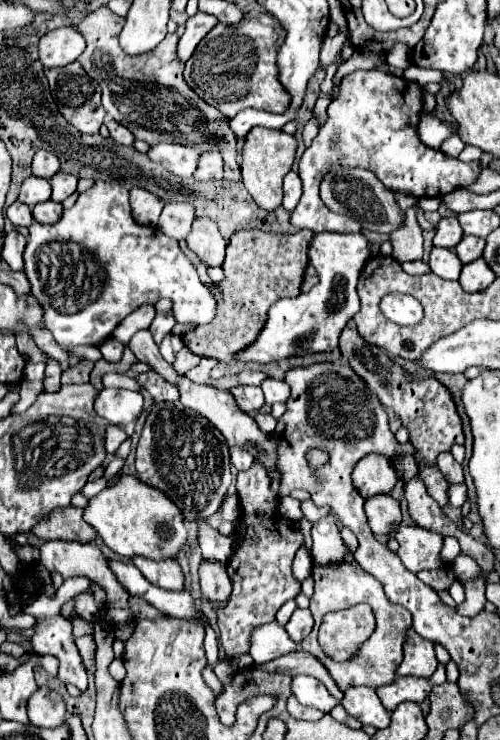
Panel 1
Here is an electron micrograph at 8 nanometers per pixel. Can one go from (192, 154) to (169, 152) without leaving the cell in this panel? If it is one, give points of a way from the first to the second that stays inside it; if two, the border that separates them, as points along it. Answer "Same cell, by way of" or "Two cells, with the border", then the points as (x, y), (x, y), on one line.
Same cell, by way of (181, 151)

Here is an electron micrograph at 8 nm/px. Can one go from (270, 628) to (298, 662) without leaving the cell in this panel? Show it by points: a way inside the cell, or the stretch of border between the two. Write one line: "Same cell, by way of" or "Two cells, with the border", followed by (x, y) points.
Two cells, with the border (255, 665), (266, 663), (272, 661), (273, 659), (278, 659), (283, 655), (293, 654), (295, 651), (298, 651), (299, 649)

